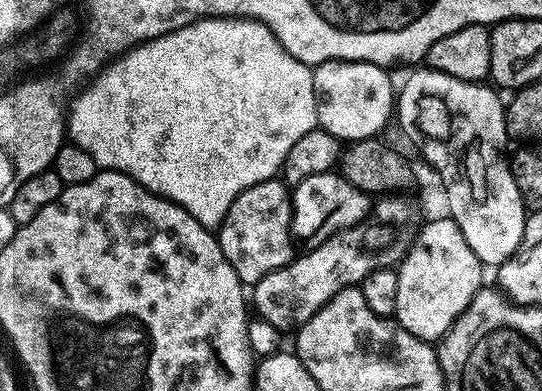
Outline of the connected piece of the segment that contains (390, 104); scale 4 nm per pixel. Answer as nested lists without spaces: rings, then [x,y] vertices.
[[[326,61],[314,66],[315,98],[317,99],[318,128],[333,135],[340,143],[364,141],[370,137],[379,137],[386,127],[387,120],[396,112],[397,89],[391,86],[391,77],[386,68],[364,61]]]

